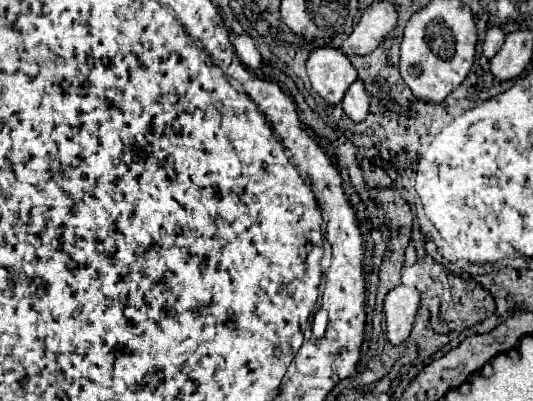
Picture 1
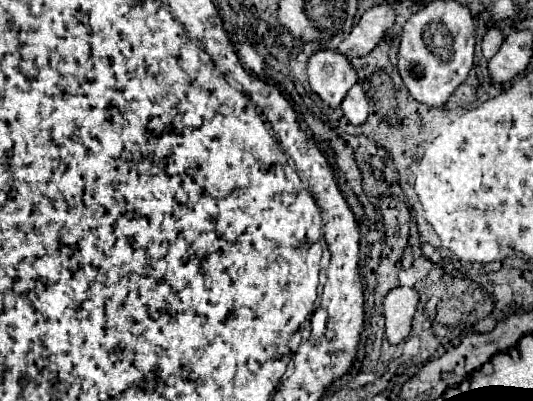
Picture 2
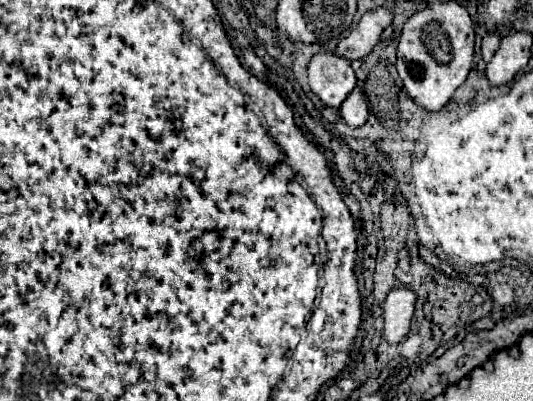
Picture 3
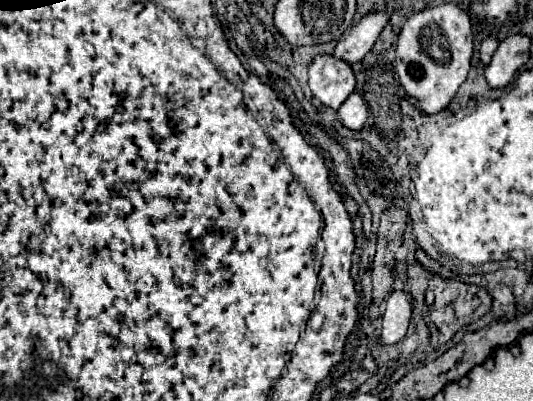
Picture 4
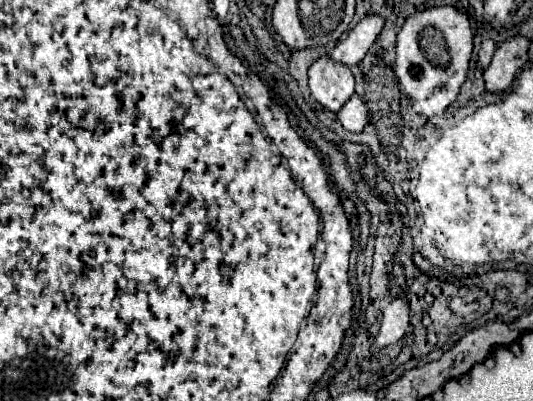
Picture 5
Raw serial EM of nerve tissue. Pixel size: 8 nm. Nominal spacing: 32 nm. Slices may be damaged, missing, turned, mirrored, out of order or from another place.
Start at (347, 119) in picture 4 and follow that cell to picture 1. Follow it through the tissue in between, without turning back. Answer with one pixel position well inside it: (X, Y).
(356, 104)

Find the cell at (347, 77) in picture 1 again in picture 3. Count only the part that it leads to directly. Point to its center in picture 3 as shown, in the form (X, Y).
(332, 79)

